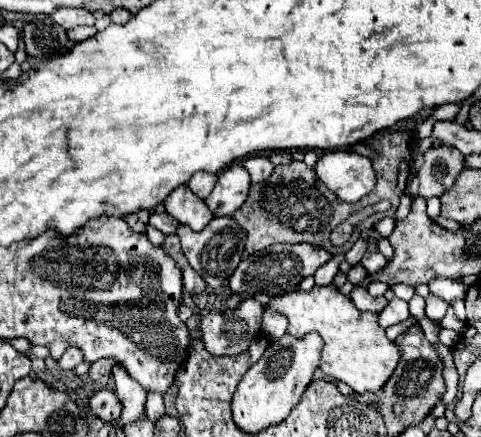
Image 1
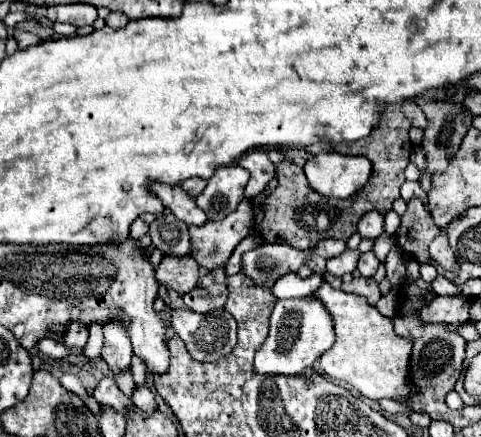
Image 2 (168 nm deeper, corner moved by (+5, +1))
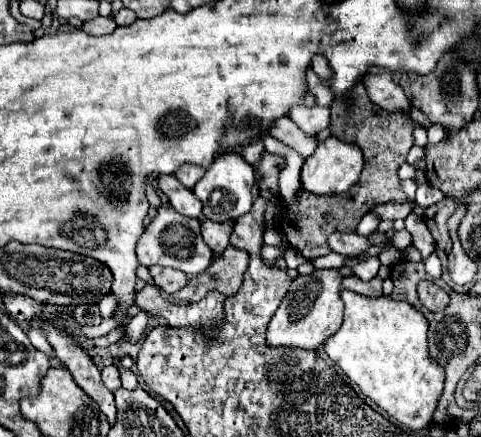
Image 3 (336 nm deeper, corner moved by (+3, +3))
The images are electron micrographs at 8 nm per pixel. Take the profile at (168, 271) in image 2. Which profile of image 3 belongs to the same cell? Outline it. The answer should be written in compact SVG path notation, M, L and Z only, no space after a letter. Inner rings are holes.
M151 266L149 274L153 278L153 284L159 286L165 294L173 294L177 290L181 290L187 284L187 276L179 270L171 270L171 268L159 268L159 266Z

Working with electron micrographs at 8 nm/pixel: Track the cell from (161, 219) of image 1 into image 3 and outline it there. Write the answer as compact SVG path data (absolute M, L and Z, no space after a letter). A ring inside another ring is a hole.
M163 202L159 206L159 212L157 216L151 220L151 224L145 228L145 232L141 234L139 242L137 242L137 260L139 264L143 266L169 266L169 268L175 268L175 270L181 270L189 276L195 276L195 274L201 274L203 270L207 270L207 266L213 262L213 256L211 254L211 248L207 248L207 244L203 242L203 236L201 236L201 224L197 218L185 218L181 214L177 214L167 202ZM173 226L183 226L185 232L181 236L175 234Z

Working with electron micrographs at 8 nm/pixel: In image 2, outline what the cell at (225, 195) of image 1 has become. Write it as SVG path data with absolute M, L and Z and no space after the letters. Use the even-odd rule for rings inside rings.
M237 164L221 166L209 178L205 190L197 196L197 206L207 214L209 220L223 220L243 200L249 172Z

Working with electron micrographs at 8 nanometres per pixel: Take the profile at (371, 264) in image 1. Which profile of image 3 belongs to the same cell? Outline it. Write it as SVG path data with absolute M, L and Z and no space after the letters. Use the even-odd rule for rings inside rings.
M359 256L359 258L347 260L347 268L351 268L353 276L361 278L363 282L367 282L367 280L371 280L377 274L379 260L375 256Z

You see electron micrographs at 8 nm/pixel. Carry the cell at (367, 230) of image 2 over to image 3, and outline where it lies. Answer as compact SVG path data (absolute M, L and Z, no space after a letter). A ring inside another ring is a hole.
M407 200L403 204L379 204L373 208L375 214L379 214L383 220L397 220L397 218L407 218L407 214L413 212L413 208L417 206L415 200Z

